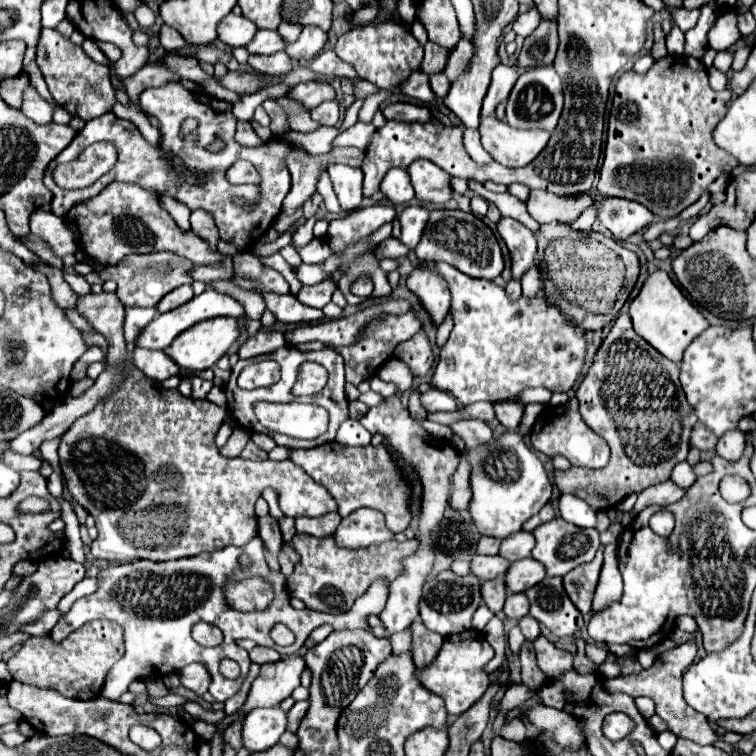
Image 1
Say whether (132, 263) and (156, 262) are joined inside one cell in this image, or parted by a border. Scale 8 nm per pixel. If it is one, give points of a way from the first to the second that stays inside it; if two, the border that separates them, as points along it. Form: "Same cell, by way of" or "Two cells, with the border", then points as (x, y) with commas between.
Same cell, by way of (144, 262)

